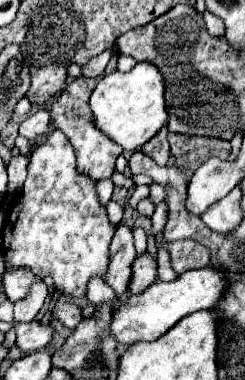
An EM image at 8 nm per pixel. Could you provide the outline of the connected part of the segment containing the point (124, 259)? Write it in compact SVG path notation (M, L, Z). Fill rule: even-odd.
M119 225L109 247L109 269L103 277L105 283L117 293L117 297L127 293L131 281L131 265L135 259L137 253L133 247L133 233L127 225Z

